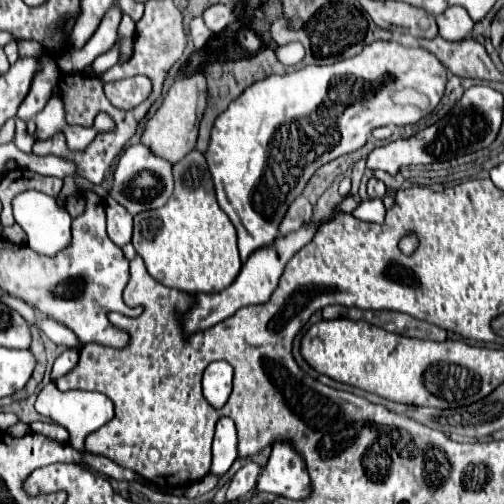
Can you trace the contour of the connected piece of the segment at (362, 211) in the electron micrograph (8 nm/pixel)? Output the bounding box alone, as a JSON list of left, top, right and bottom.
[352,199,384,223]

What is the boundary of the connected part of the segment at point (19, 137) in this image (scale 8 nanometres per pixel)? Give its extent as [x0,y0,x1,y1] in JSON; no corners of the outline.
[14,119,34,153]

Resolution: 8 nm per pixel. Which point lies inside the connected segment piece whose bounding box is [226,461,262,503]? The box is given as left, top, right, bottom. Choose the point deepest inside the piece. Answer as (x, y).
(243, 482)

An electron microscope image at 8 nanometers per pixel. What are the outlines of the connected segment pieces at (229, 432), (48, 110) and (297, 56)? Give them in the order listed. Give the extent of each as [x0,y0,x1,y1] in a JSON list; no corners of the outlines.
[[210,417,238,475],[34,95,66,141],[274,43,304,65]]

